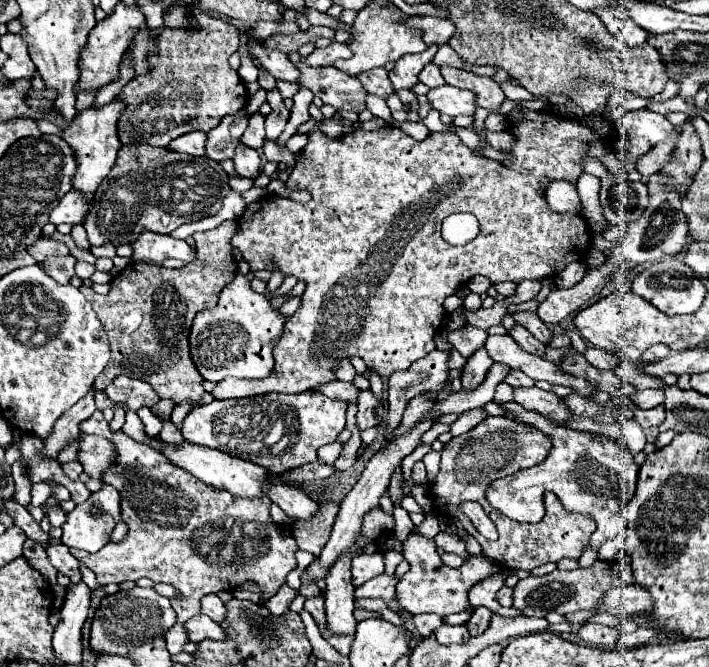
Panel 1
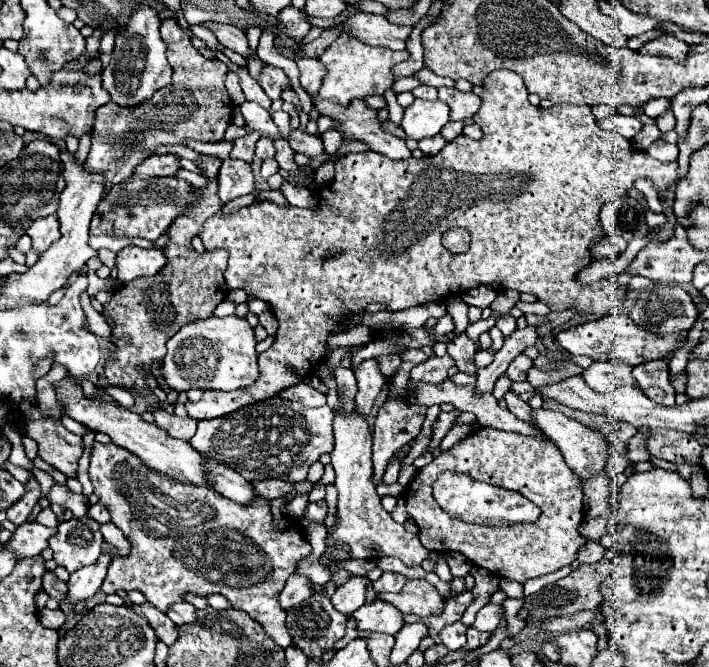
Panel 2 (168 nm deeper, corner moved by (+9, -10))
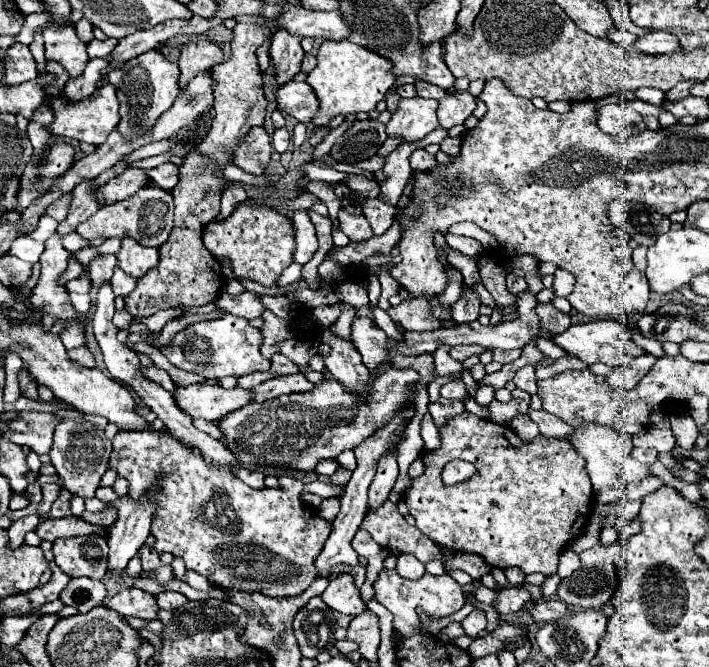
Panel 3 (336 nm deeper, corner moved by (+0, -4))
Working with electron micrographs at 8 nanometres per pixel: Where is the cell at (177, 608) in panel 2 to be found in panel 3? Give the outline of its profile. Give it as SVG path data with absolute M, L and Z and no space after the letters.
M165 591L165 593L159 593L155 595L157 599L157 605L161 609L179 609L183 607L185 603L189 603L189 599L183 595L183 593L175 593L175 591Z

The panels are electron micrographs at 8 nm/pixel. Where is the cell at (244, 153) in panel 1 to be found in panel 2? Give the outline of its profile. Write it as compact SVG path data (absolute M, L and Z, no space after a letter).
M224 159L218 173L218 195L222 203L254 191L254 175L248 163L238 159Z

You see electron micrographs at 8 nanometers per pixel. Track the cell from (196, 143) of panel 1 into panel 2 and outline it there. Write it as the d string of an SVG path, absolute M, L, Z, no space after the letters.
M152 155L144 159L132 177L150 179L150 177L172 177L178 171L178 157L176 155Z

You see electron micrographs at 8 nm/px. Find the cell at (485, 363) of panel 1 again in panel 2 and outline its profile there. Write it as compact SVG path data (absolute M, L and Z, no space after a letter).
M460 333L448 341L448 355L456 361L456 367L468 375L478 371L474 365L474 353L476 353L476 345L466 333Z

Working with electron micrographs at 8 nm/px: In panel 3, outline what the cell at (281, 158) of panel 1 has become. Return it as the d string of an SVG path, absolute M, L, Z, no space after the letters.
M275 129L275 133L273 133L273 147L275 147L275 151L277 153L283 153L283 151L287 151L289 149L289 143L291 143L291 137L289 137L289 133L287 133L287 129Z

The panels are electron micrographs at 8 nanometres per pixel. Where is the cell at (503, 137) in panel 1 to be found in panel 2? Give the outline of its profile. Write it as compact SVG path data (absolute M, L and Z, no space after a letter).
M434 135L434 139L422 139L422 141L420 141L420 151L422 151L424 155L434 155L434 153L438 153L444 145L446 145L446 141L442 139L442 135Z

